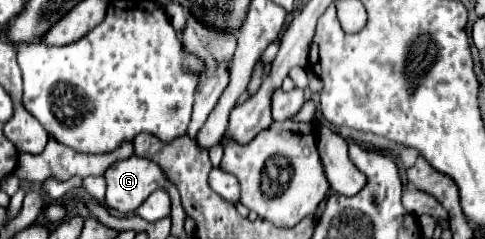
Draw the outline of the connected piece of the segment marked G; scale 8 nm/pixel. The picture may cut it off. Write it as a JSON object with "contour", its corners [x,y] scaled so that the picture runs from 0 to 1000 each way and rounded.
{"contour":[[[280,649],[227,690],[214,724],[214,749],[214,841],[227,874],[239,874],[247,891],[280,883],[326,782],[342,782],[346,808],[359,799],[359,774],[342,757],[334,707],[326,707],[322,682]]]}

